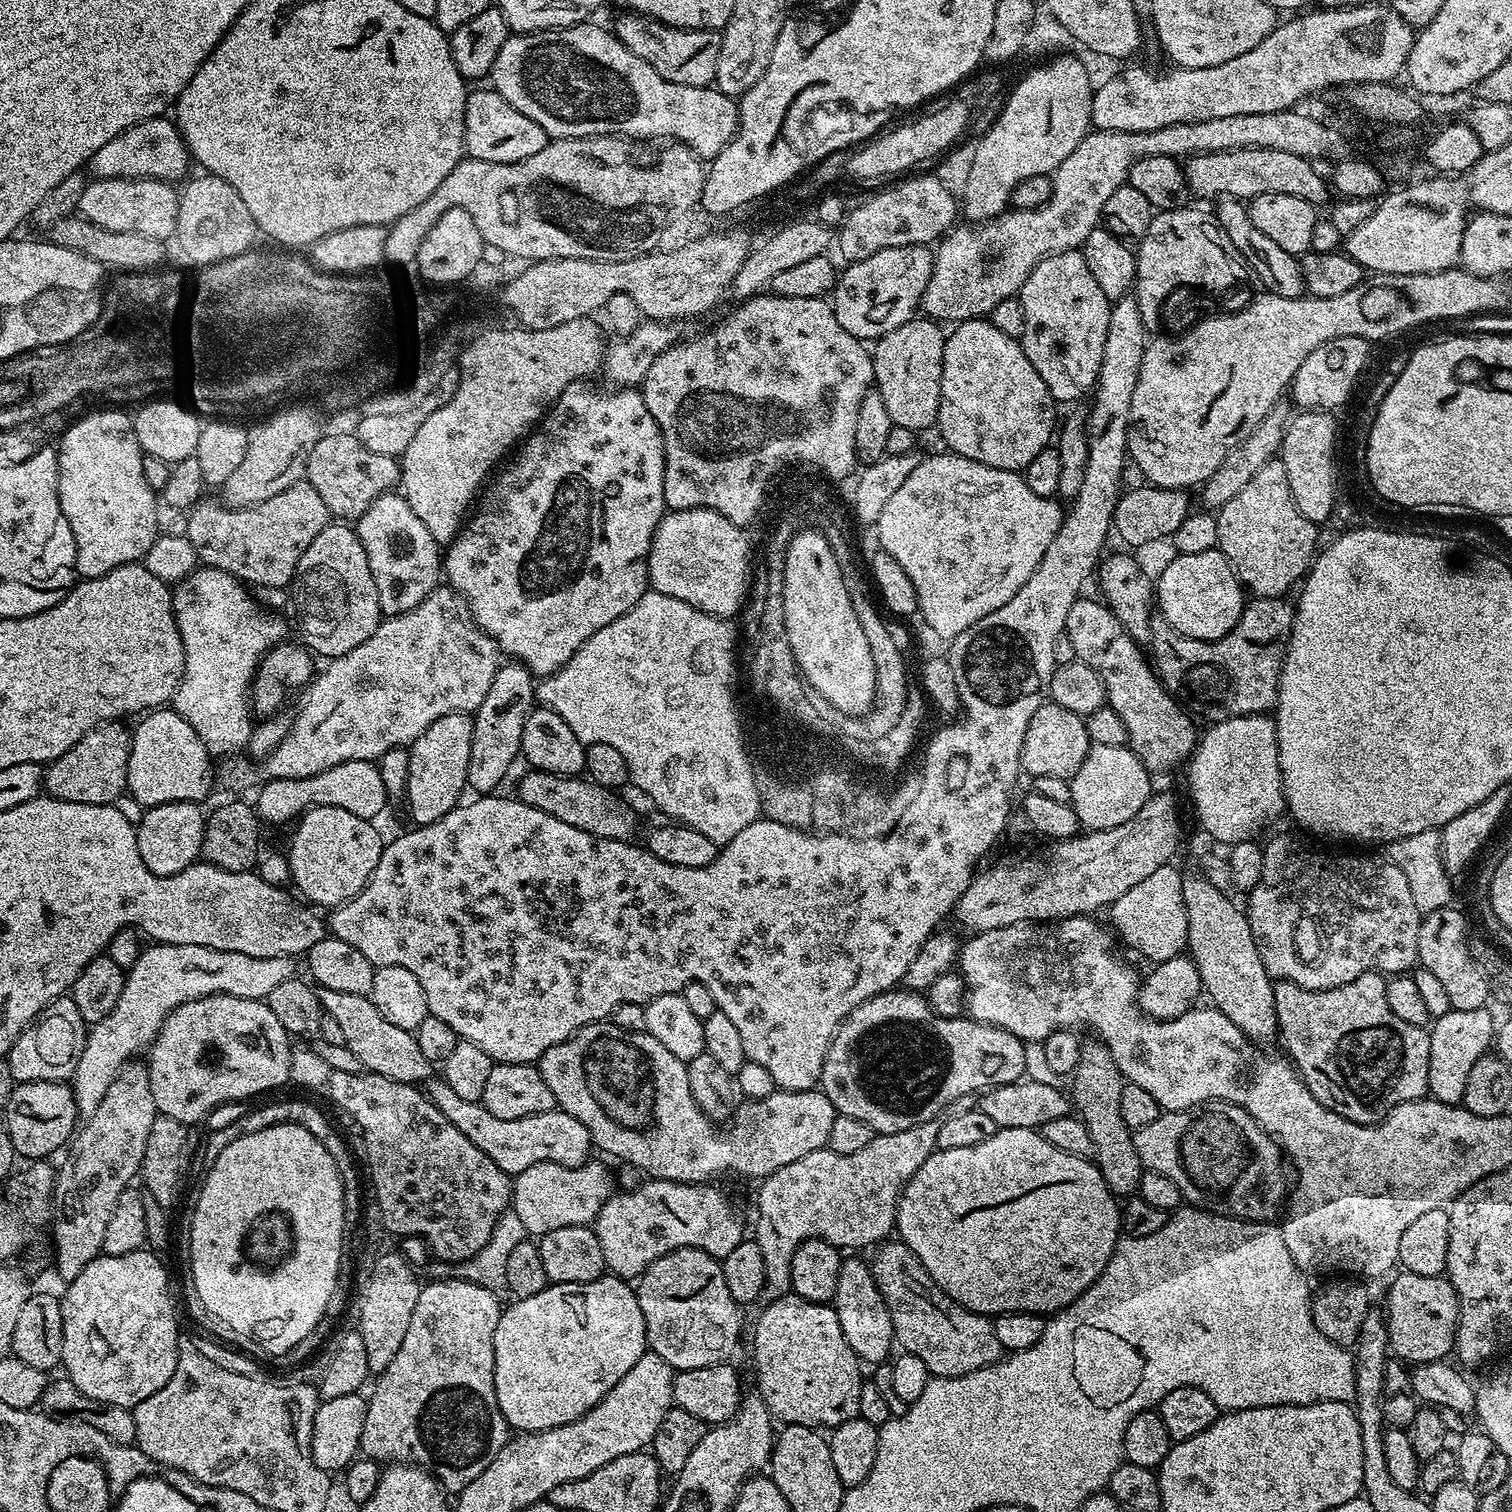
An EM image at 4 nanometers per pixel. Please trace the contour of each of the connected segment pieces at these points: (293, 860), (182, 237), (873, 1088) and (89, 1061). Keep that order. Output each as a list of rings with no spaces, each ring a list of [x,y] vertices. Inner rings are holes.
[[[338,806],[310,807],[299,817],[286,855],[295,891],[304,895],[309,905],[331,910],[350,902],[363,890],[386,843],[374,825],[372,820],[363,820]]]
[[[211,174],[199,175],[193,175],[183,185],[185,188],[179,189],[178,226],[174,240],[180,243],[190,263],[199,266],[220,264],[224,259],[232,259],[251,249],[257,243],[258,229],[254,214],[250,214],[246,202],[242,202],[238,190],[234,190],[230,182]]]
[[[911,990],[883,992],[862,1002],[862,1006],[840,1023],[822,1066],[819,1087],[839,1115],[858,1118],[866,1122],[873,1133],[882,1136],[898,1134],[910,1130],[910,1126],[937,1119],[945,1111],[943,1108],[947,1104],[955,1105],[958,1098],[1021,1079],[1026,1066],[1024,1046],[1025,1041],[993,1024],[963,1015],[940,1016],[921,993]]]
[[[152,942],[141,951],[138,962],[127,969],[118,1006],[98,1023],[87,1029],[84,1049],[78,1058],[70,1087],[76,1099],[76,1110],[87,1118],[98,1110],[98,1102],[110,1090],[110,1082],[118,1078],[125,1064],[135,1052],[147,1049],[160,1032],[164,1020],[178,1006],[203,996],[237,996],[264,1000],[274,986],[297,975],[297,961],[290,956],[278,958],[250,958],[230,950],[214,950],[193,944],[165,944]]]

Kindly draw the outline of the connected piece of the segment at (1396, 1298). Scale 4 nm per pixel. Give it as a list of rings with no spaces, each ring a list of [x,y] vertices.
[[[1400,1270],[1391,1280],[1386,1307],[1391,1355],[1408,1366],[1444,1360],[1447,1352],[1449,1355],[1456,1347],[1456,1327],[1460,1321],[1458,1294],[1447,1275],[1427,1276]]]

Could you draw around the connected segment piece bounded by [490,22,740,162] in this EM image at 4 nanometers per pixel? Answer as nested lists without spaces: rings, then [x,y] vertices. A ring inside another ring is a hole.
[[[594,22],[580,23],[572,28],[560,28],[556,31],[533,32],[529,36],[509,35],[508,41],[502,46],[502,50],[498,50],[498,58],[494,58],[494,66],[490,73],[491,87],[495,88],[498,94],[502,94],[502,98],[506,98],[506,102],[510,102],[510,106],[514,106],[514,110],[526,114],[526,118],[530,118],[530,122],[538,122],[538,126],[542,126],[542,130],[549,138],[558,140],[573,140],[574,138],[586,138],[587,136],[622,136],[635,138],[640,142],[648,142],[651,136],[665,136],[663,138],[665,141],[685,144],[701,160],[710,162],[735,138],[736,132],[740,128],[740,105],[733,97],[722,94],[712,86],[706,88],[682,86],[678,82],[664,80],[662,74],[658,74],[658,70],[654,70],[654,66],[650,66],[650,62],[642,62],[642,58],[638,58],[638,54],[630,51],[619,40],[615,31],[608,29],[607,32],[606,29],[599,28],[598,25],[592,23]]]

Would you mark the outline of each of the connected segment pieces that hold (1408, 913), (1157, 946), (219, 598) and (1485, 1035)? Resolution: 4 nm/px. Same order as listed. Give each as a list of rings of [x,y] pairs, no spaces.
[[[1276,836],[1269,844],[1263,845],[1264,849],[1264,861],[1262,862],[1262,874],[1258,878],[1258,882],[1252,888],[1252,891],[1247,893],[1246,900],[1246,911],[1248,913],[1248,921],[1250,922],[1250,930],[1254,934],[1254,942],[1258,946],[1258,954],[1262,958],[1262,966],[1266,966],[1268,975],[1275,978],[1276,980],[1289,980],[1294,982],[1298,986],[1302,986],[1308,990],[1326,990],[1327,988],[1337,988],[1342,986],[1346,982],[1354,982],[1354,978],[1358,978],[1362,974],[1367,972],[1378,972],[1381,974],[1404,974],[1409,970],[1417,967],[1418,961],[1416,955],[1418,954],[1418,930],[1420,929],[1420,921],[1422,914],[1418,910],[1418,906],[1414,902],[1414,894],[1410,894],[1410,882],[1406,882],[1406,874],[1402,874],[1402,870],[1398,870],[1398,866],[1394,866],[1394,862],[1390,862],[1383,855],[1380,856],[1363,856],[1363,851],[1352,850],[1356,852],[1319,852],[1316,848],[1311,848],[1308,844],[1303,844],[1300,840],[1295,840],[1292,836]]]
[[[1172,866],[1159,868],[1110,905],[1111,927],[1114,930],[1116,927],[1117,932],[1151,962],[1179,956],[1188,947],[1188,915],[1182,902],[1181,879],[1181,873],[1176,873]]]
[[[200,566],[175,585],[172,593],[172,609],[184,647],[184,673],[170,704],[178,715],[190,722],[194,734],[202,738],[206,750],[216,758],[228,756],[239,748],[241,751],[247,745],[254,727],[254,712],[250,707],[252,679],[263,656],[276,645],[285,643],[287,636],[284,635],[288,632],[283,618],[263,608],[247,591],[251,592],[230,574]]]
[[[1487,1007],[1478,1010],[1458,1010],[1435,1017],[1428,1037],[1430,1038],[1430,1070],[1428,1071],[1428,1090],[1433,1100],[1440,1100],[1443,1104],[1460,1104],[1466,1094],[1466,1082],[1470,1079],[1470,1070],[1480,1056],[1485,1055],[1493,1047],[1494,1033],[1497,1031],[1497,1021],[1492,1021]]]

